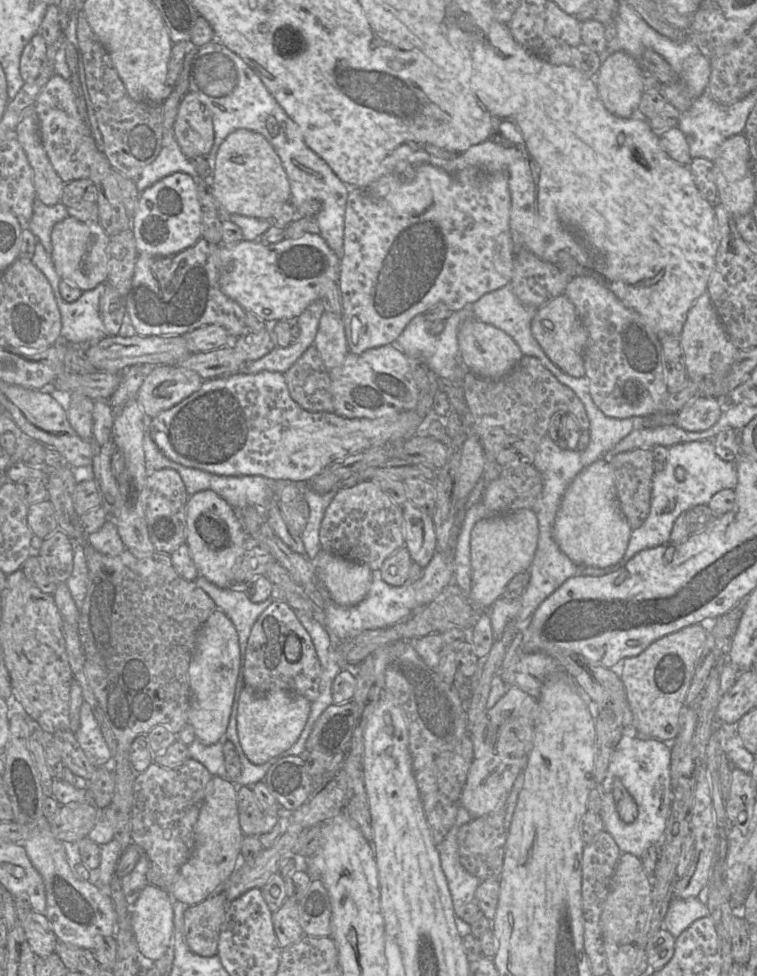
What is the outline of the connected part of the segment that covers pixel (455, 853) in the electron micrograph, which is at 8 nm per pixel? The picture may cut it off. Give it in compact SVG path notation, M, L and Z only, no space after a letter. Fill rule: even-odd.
M459 805L454 825L437 845L441 867L446 876L455 914L458 918L466 904L475 897L477 887L482 882L469 873L460 861L457 835L460 827L473 819L470 812Z

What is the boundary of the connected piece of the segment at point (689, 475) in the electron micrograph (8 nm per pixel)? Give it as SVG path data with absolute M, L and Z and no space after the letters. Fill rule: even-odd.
M713 440L692 441L668 448L665 469L655 472L652 478L650 511L643 524L632 530L623 558L605 568L580 566L578 576L604 576L624 566L638 552L670 542L670 535L676 519L697 505L707 505L714 494L723 489L735 489L738 475L735 462L722 460L715 452ZM683 467L685 478L678 481L675 469Z

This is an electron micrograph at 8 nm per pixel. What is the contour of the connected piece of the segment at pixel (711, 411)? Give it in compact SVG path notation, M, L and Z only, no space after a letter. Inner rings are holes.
M695 398L677 414L675 426L690 432L705 431L719 420L723 409L723 400Z

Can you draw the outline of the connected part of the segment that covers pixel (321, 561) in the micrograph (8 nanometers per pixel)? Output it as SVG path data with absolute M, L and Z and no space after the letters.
M323 549L315 557L316 578L320 578L332 599L342 606L353 606L368 594L372 570L368 565L351 561Z

